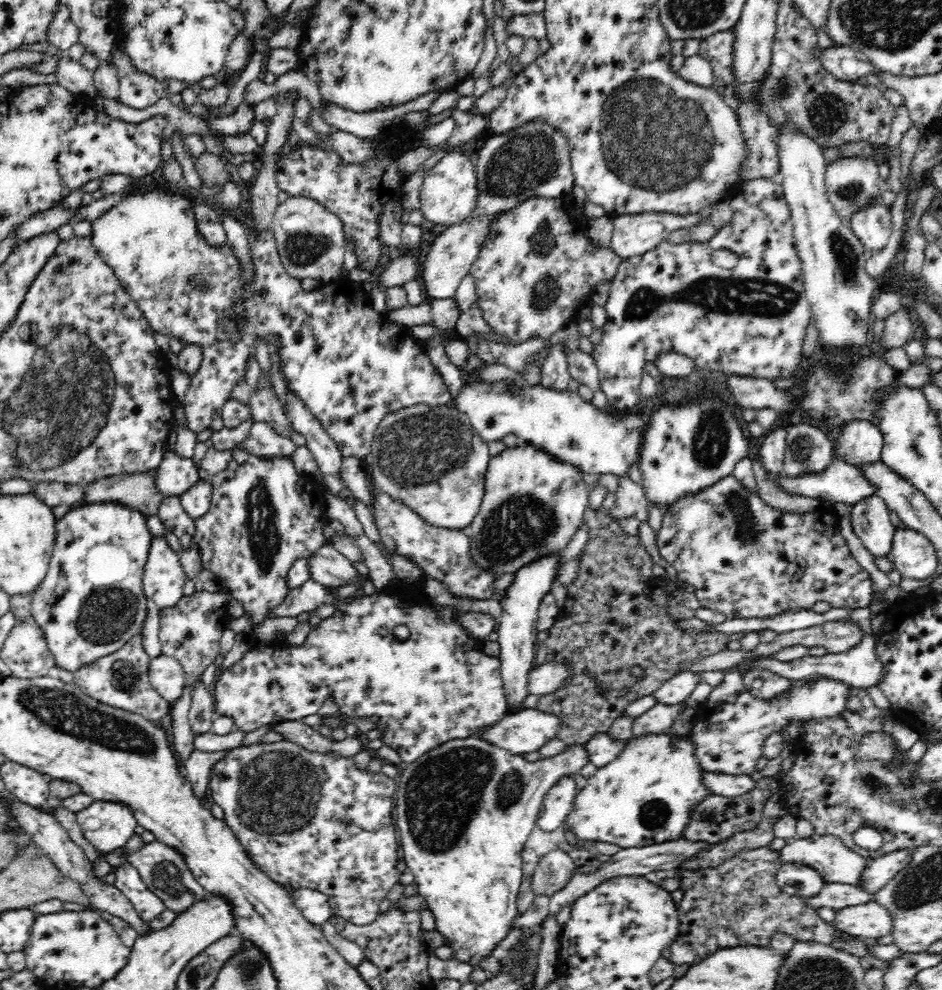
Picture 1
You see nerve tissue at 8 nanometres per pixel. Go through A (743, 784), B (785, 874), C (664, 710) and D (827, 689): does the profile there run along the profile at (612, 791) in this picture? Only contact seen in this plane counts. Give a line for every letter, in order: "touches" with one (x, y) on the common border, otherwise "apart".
A: touches (702, 783)
B: apart
C: touches (651, 733)
D: touches (693, 753)

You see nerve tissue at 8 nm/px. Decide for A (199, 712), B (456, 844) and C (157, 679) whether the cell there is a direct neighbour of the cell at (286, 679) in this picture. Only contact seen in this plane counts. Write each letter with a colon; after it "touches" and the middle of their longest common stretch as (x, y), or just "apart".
A: touches (214, 702)
B: touches (435, 747)
C: apart

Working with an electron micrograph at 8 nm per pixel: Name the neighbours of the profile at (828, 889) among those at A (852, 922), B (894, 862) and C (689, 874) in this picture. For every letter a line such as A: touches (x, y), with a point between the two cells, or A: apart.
A: touches (852, 905)
B: touches (866, 890)
C: touches (810, 905)

